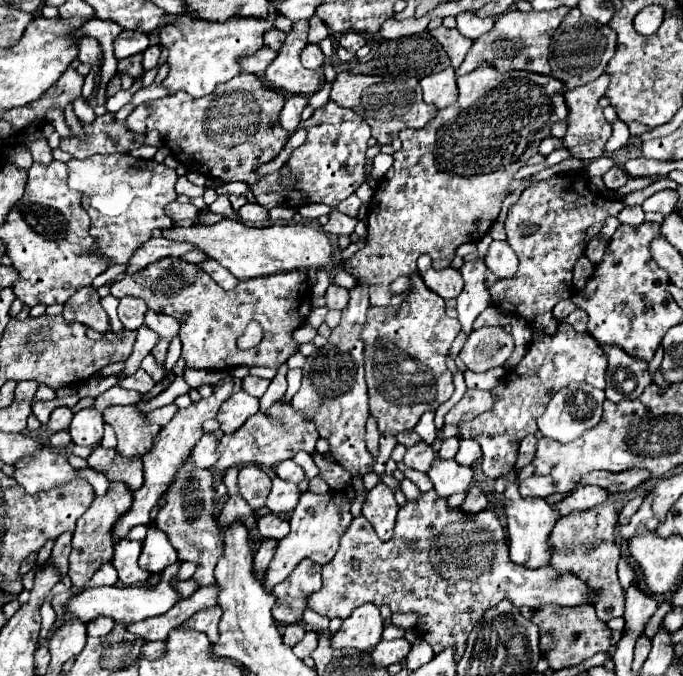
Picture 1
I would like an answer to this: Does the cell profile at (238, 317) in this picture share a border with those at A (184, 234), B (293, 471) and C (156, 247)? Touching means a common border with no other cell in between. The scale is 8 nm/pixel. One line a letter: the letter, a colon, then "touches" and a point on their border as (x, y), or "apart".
A: touches (277, 273)
B: apart
C: touches (154, 261)

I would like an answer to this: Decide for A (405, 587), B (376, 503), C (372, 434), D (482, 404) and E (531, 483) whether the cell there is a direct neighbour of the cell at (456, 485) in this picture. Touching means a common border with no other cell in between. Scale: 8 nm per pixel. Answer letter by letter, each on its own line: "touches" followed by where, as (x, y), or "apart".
A: touches (438, 494)
B: apart
C: apart
D: apart
E: apart

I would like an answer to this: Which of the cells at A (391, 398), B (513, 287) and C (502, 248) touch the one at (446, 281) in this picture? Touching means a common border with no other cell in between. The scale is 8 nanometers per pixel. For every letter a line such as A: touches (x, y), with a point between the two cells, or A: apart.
A: touches (433, 291)
B: apart
C: apart

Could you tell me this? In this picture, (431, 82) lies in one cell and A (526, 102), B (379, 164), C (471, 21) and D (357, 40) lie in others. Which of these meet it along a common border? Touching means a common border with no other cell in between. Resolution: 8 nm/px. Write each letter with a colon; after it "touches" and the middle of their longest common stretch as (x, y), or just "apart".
A: touches (457, 96)
B: apart
C: apart
D: apart

